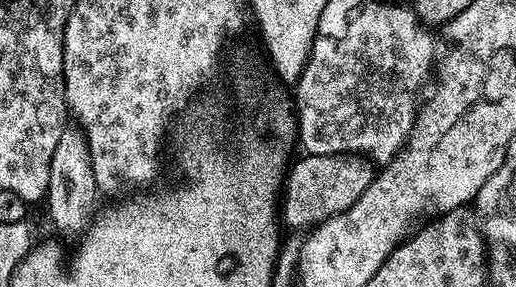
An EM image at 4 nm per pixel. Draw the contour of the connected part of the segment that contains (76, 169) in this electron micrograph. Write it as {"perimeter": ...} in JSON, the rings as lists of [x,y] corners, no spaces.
{"perimeter":[[[65,128],[58,144],[54,147],[54,157],[50,160],[50,180],[48,181],[48,218],[64,234],[83,235],[97,213],[98,191],[92,175],[90,148],[83,130]]]}

